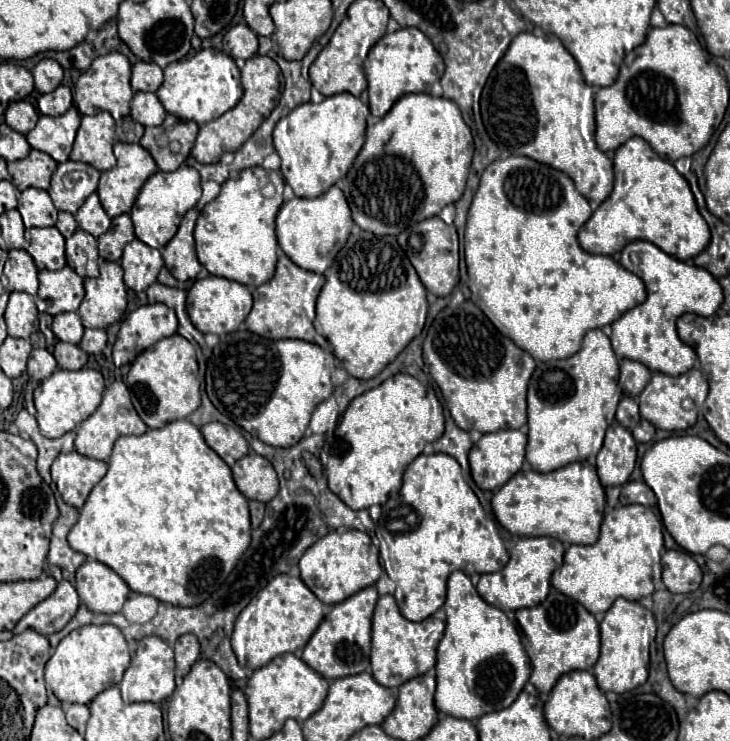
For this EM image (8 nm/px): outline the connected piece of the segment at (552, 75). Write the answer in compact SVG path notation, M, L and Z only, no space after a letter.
M519 33L511 41L507 53L495 65L483 87L481 115L489 137L499 147L505 147L511 155L525 155L567 173L593 209L613 191L613 161L595 143L593 87L585 83L575 57L565 49L557 35L537 37L533 33Z

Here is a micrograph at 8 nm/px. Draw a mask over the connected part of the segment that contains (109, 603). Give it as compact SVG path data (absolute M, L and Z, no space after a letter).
M85 561L85 565L77 569L75 587L81 603L95 613L119 613L131 593L129 585L99 561Z

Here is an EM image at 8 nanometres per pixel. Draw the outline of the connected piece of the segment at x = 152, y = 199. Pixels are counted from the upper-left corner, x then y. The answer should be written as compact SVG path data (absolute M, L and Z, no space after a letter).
M181 165L181 169L165 173L165 171L157 171L153 173L147 183L143 185L133 209L131 209L131 219L135 225L135 235L139 241L147 243L149 247L155 247L159 251L163 251L163 247L173 239L173 235L179 229L179 223L183 219L183 215L197 205L201 197L201 181L199 181L199 173L193 167Z

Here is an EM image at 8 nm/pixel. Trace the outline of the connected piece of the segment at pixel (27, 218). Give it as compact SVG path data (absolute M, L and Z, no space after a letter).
M25 189L17 205L25 227L51 227L57 223L57 209L43 189Z

